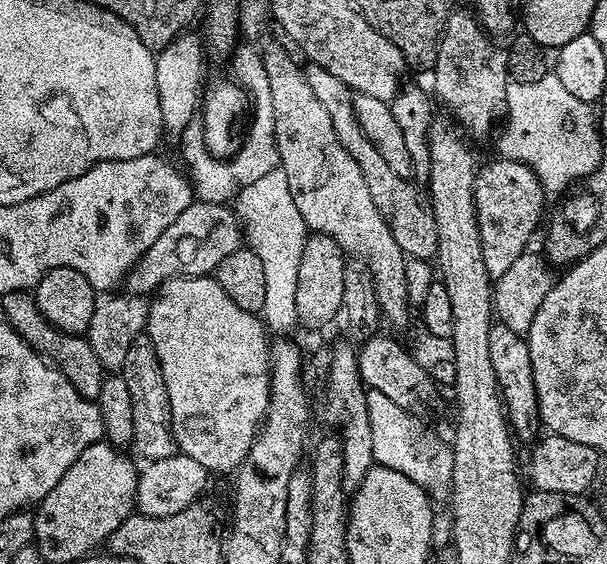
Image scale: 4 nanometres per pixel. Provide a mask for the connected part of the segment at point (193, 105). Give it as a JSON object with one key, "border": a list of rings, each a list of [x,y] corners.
{"border":[[[195,30],[183,32],[177,38],[173,38],[169,46],[155,53],[157,98],[161,98],[161,122],[168,137],[179,138],[200,111],[201,97],[205,92],[203,56],[205,57],[205,41]]]}

